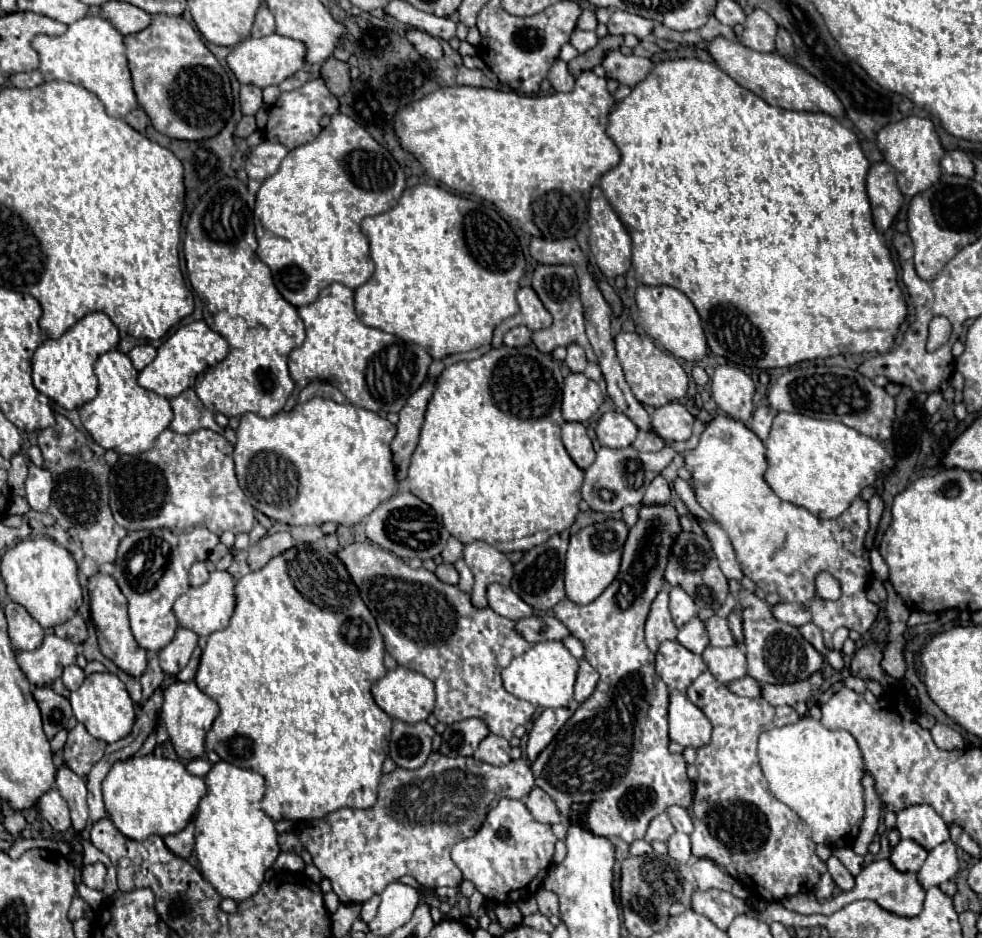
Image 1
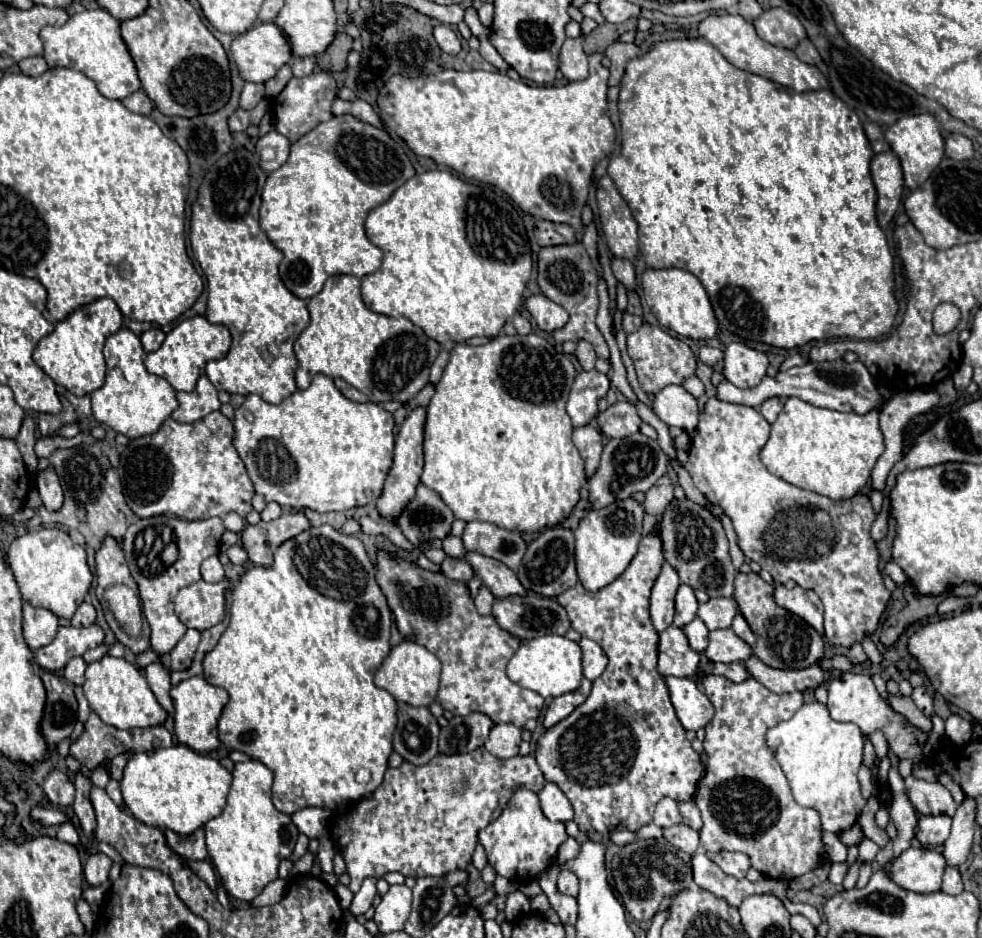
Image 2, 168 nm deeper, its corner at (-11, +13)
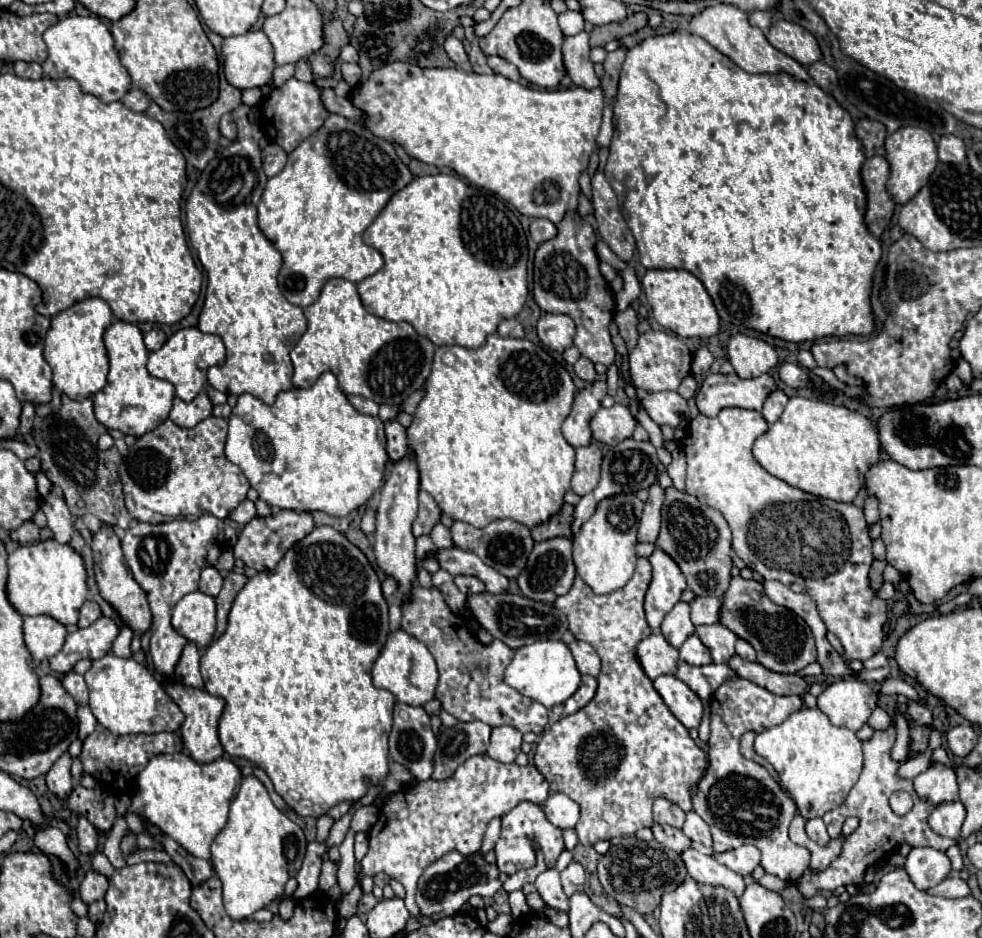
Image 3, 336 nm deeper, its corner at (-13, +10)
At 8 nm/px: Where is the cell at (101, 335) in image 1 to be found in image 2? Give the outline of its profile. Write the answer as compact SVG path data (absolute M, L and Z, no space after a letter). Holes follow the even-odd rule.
M99 298L91 304L85 304L65 320L55 324L55 330L37 342L33 352L33 360L37 366L53 378L55 384L65 386L75 396L91 394L93 390L101 388L105 382L105 358L103 358L103 344L105 338L121 328L123 314L111 298Z

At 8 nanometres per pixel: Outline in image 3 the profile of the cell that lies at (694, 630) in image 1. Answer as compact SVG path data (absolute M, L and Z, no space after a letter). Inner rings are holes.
M697 633L689 635L687 641L679 647L679 657L681 657L681 661L685 661L689 665L707 665L707 663L711 663L711 653L703 645L703 641L697 637Z

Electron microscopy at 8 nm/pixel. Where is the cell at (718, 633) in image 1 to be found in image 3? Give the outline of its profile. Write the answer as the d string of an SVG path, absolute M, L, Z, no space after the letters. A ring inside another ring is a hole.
M695 597L691 601L693 625L713 625L721 619L721 601L717 597Z

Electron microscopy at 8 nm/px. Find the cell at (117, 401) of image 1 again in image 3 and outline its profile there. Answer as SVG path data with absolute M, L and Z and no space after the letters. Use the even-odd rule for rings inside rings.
M113 321L103 335L107 357L111 363L107 385L93 395L95 417L107 429L119 429L125 435L141 437L153 429L157 429L171 411L175 399L175 387L169 381L151 377L145 369L149 351L143 343L143 333L137 325L125 321Z

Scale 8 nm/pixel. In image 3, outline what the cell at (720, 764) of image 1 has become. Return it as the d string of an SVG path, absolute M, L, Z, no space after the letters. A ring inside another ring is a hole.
M733 677L725 683L713 693L709 701L709 769L699 781L697 793L693 795L693 811L697 811L701 819L709 825L715 853L751 843L761 851L761 867L767 873L777 875L787 883L797 881L809 869L811 861L811 851L807 847L795 845L787 837L787 827L797 815L797 807L763 765L741 755L739 739L747 731L761 733L769 727L781 725L791 713L803 707L803 699L799 695L777 697L741 677Z

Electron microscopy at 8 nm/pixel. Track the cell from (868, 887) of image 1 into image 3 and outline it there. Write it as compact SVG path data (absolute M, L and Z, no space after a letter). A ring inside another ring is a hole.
M913 847L907 855L905 871L919 891L927 891L949 875L951 861L943 851L931 847Z

